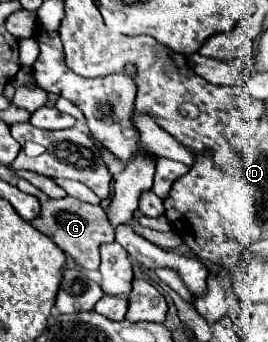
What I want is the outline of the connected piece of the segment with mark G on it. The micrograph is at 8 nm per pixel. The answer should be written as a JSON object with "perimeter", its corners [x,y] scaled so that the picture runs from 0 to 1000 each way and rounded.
{"perimeter":[[[75,523],[60,547],[90,564],[104,564],[104,570],[142,576],[142,588],[157,599],[157,623],[149,623],[142,640],[119,646],[119,664],[142,670],[149,681],[179,687],[306,787],[366,787],[366,775],[373,775],[373,740],[366,740],[373,716],[425,705],[425,664],[403,652],[396,617],[373,599],[336,599],[336,594],[313,594],[299,582],[276,582],[276,576],[187,582],[149,553],[134,553],[127,541],[112,541],[90,523]]]}

